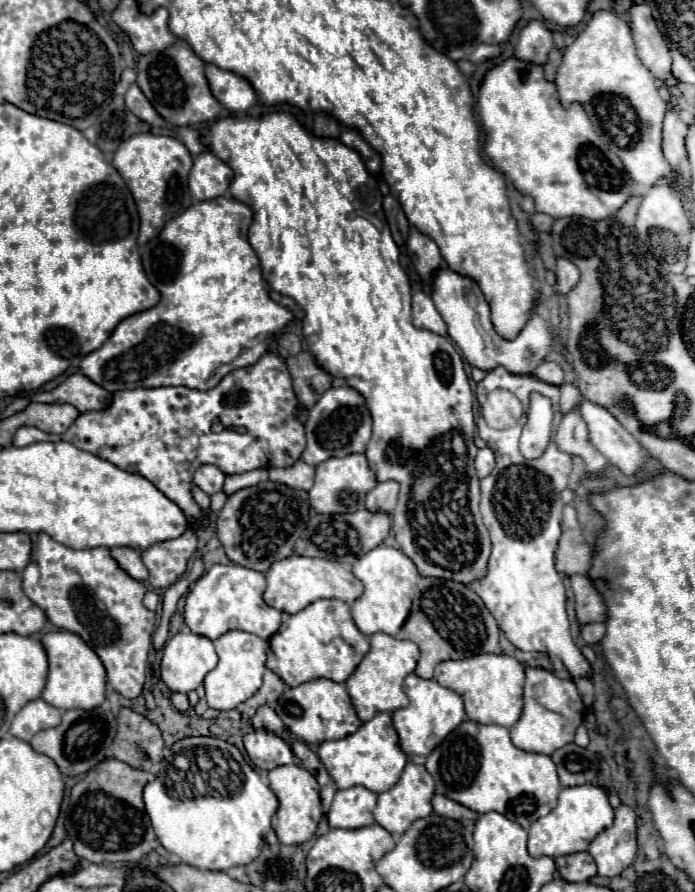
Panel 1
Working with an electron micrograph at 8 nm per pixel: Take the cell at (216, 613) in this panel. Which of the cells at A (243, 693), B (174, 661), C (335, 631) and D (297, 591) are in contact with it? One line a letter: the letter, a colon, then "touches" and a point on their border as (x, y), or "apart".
A: touches (243, 631)
B: touches (201, 635)
C: touches (278, 628)
D: touches (265, 601)

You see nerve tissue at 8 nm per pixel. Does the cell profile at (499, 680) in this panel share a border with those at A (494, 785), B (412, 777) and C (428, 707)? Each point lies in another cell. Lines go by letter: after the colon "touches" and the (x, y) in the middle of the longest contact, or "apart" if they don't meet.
A: touches (488, 724)
B: apart
C: touches (453, 691)

